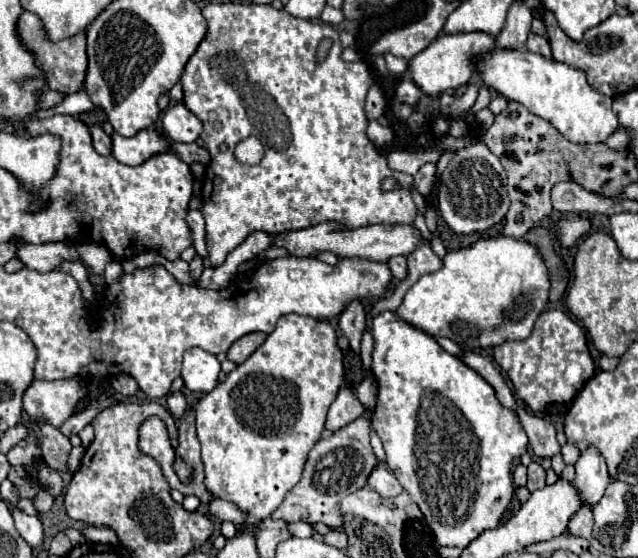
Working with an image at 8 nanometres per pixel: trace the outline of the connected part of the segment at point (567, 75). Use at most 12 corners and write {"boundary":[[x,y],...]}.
{"boundary":[[520,50],[478,60],[488,88],[570,142],[620,122],[580,68]]}

